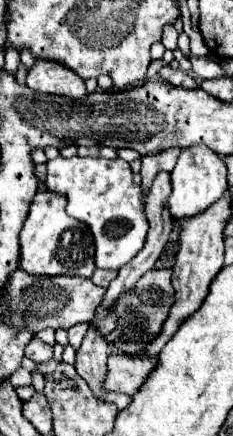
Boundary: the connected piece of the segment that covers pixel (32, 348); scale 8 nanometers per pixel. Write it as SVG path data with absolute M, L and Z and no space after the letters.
M32 338L26 346L26 356L34 362L48 362L52 358L52 346L44 344L40 338Z

